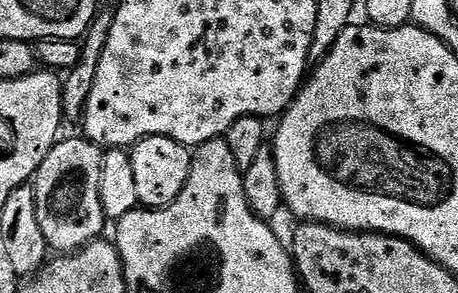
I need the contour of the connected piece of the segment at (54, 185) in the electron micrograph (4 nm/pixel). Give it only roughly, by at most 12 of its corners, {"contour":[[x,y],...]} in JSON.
{"contour":[[57,142],[34,177],[56,254],[105,235],[104,152]]}

